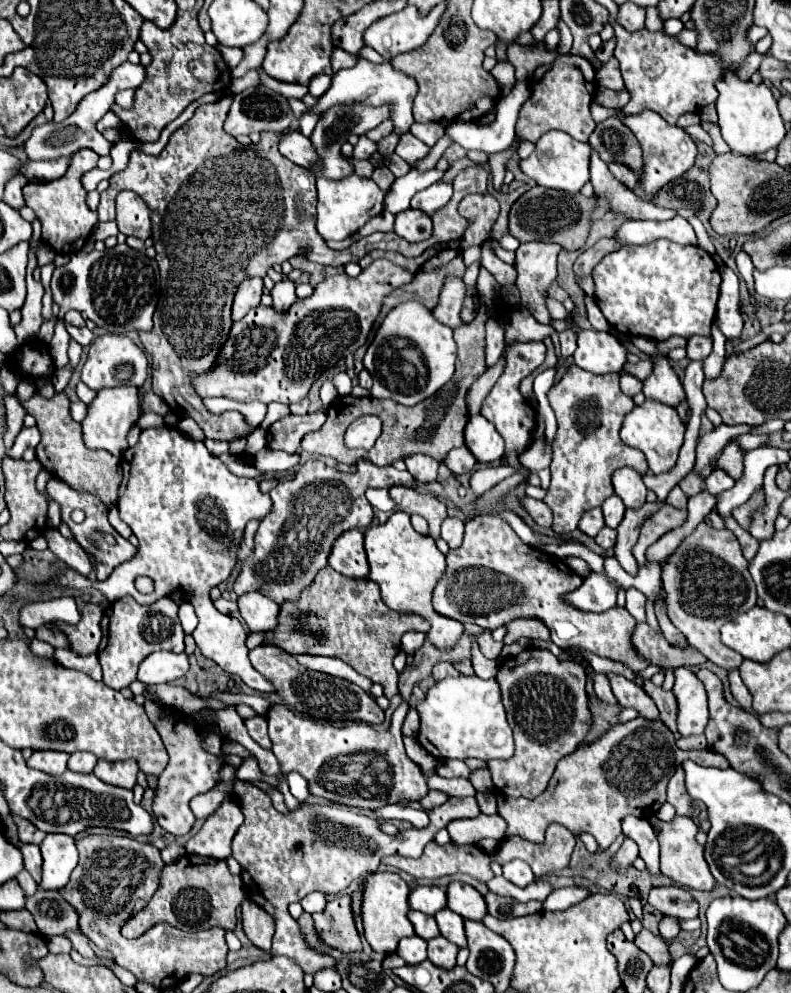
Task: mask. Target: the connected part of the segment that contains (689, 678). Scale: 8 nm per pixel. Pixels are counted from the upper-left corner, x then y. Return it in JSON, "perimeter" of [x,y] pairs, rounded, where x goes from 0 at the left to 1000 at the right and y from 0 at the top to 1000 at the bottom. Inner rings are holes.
{"perimeter":[[[853,673],[853,691],[851,699],[856,703],[856,731],[861,741],[876,741],[889,739],[896,715],[894,715],[894,697],[889,693],[889,687],[874,677],[871,673]]]}

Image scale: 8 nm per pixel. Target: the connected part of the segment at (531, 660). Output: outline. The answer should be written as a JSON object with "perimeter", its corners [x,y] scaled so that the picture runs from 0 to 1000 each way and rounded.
{"perimeter":[[[671,653],[669,657],[659,657],[649,663],[633,667],[633,675],[626,683],[633,691],[636,709],[641,715],[641,727],[651,741],[651,759],[643,765],[621,765],[616,773],[623,783],[623,796],[646,802],[646,804],[679,804],[692,794],[704,767],[722,759],[742,741],[750,731],[750,719],[745,715],[745,703],[740,697],[740,679],[732,669],[709,667],[692,653]]]}

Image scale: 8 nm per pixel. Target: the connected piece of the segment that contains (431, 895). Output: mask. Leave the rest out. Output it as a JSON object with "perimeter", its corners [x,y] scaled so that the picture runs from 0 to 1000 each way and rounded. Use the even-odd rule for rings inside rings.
{"perimeter":[[[527,892],[517,900],[517,912],[522,916],[550,922],[550,918],[565,914],[565,900],[555,892]]]}

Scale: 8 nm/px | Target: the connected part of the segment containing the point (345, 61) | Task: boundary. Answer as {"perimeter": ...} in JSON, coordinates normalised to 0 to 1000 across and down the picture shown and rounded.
{"perimeter":[[[424,48],[421,56],[418,56],[418,66],[421,66],[421,73],[431,70],[431,68],[444,68],[451,64],[451,56],[449,54],[439,54],[434,52],[434,48]]]}

